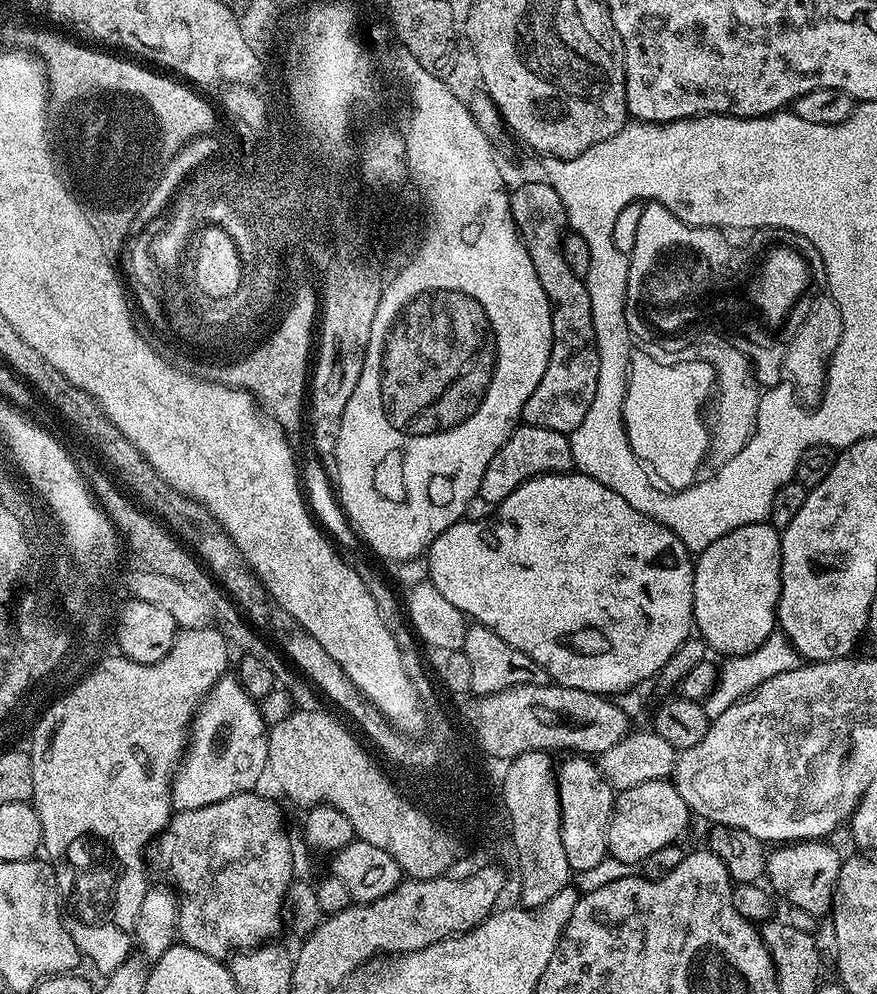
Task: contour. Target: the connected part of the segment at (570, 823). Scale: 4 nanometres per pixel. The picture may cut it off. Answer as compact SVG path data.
M584 754L569 755L564 765L559 765L556 773L556 785L560 791L560 829L562 847L566 849L566 862L570 862L573 873L592 872L608 856L608 823L612 817L614 789L602 773L595 759Z

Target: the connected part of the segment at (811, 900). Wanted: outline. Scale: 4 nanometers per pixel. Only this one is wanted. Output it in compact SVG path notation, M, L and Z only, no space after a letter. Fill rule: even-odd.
M823 839L788 842L769 851L766 880L780 900L789 900L798 911L808 916L827 917L832 910L841 863L839 850L831 848Z

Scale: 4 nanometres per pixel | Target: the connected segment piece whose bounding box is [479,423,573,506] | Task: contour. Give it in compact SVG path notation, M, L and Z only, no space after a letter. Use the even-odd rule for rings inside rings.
M521 423L500 447L498 454L490 458L486 474L482 474L479 494L495 506L501 504L522 482L535 476L545 476L548 472L567 472L572 467L572 442L565 433Z

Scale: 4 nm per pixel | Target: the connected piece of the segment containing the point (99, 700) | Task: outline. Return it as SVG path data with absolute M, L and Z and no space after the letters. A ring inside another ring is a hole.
M219 627L185 628L177 635L170 654L166 654L166 658L162 658L158 662L153 664L120 662L117 668L93 667L83 679L63 693L62 699L64 698L68 704L53 702L46 710L45 716L31 729L30 755L34 770L34 790L31 803L36 809L42 826L42 852L56 876L56 889L59 890L62 901L64 929L68 931L70 938L74 938L74 946L79 950L81 957L87 963L89 960L101 972L101 977L108 977L111 972L118 970L118 966L122 966L122 962L127 956L133 955L135 919L138 918L138 910L141 909L142 900L146 897L150 887L148 872L144 869L145 849L164 831L168 821L174 815L172 811L172 780L176 777L176 769L180 767L180 761L184 759L184 750L190 743L189 728L204 697L220 681L221 676L229 671L228 652L230 653L230 645Z

